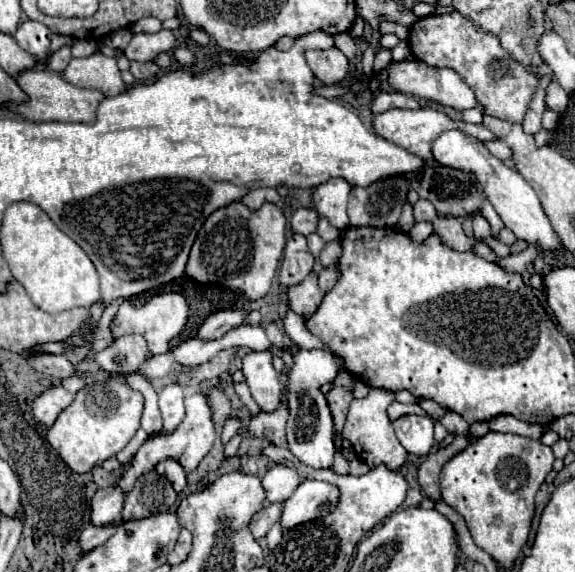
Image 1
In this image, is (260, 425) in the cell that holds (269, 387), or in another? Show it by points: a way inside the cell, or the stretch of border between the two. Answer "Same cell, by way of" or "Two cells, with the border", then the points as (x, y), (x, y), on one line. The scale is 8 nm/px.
Two cells, with the border (262, 411), (273, 412), (273, 410), (276, 410), (279, 407), (279, 404), (282, 400), (282, 391), (284, 386)

